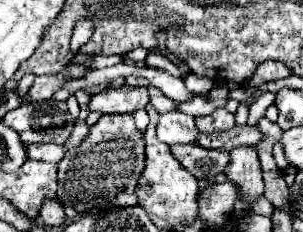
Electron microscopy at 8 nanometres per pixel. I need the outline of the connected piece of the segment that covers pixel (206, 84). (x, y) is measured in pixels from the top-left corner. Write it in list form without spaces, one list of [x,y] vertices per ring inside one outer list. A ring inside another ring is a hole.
[[[190,73],[190,75],[184,79],[184,83],[186,83],[186,87],[188,87],[194,95],[208,95],[210,89],[212,89],[212,85],[214,85],[210,79],[198,77],[198,75],[194,75],[194,73]]]

